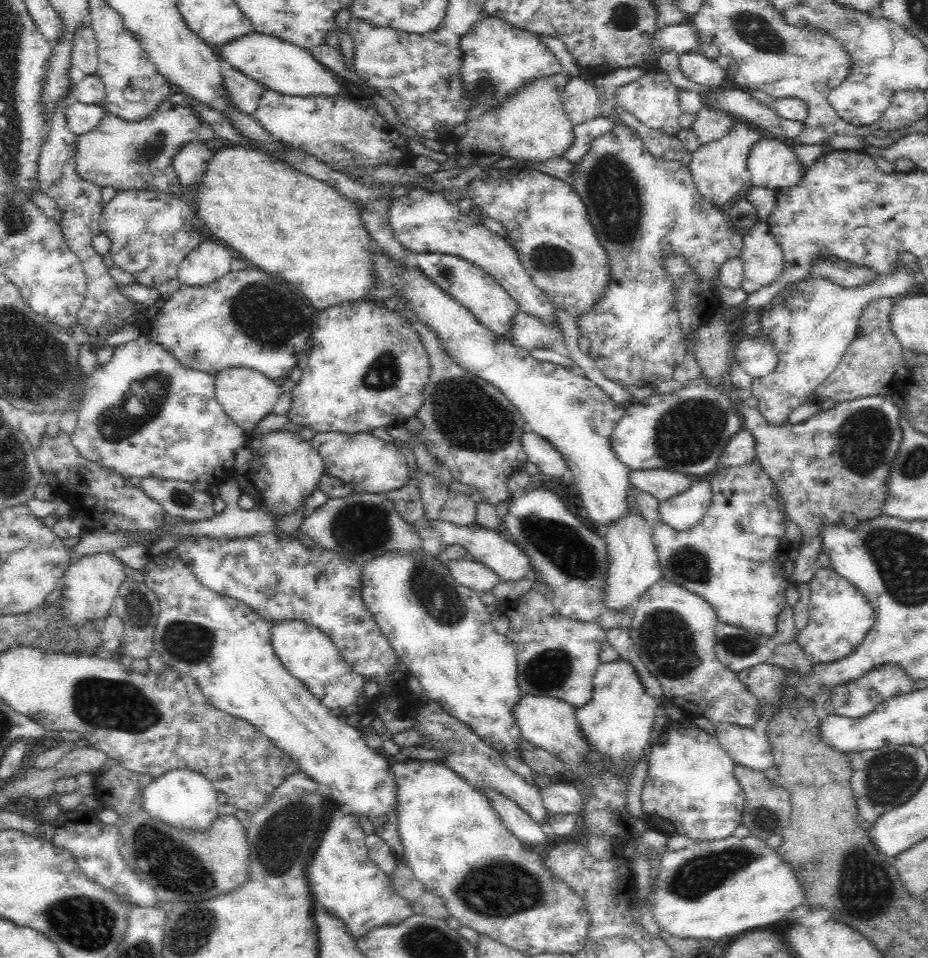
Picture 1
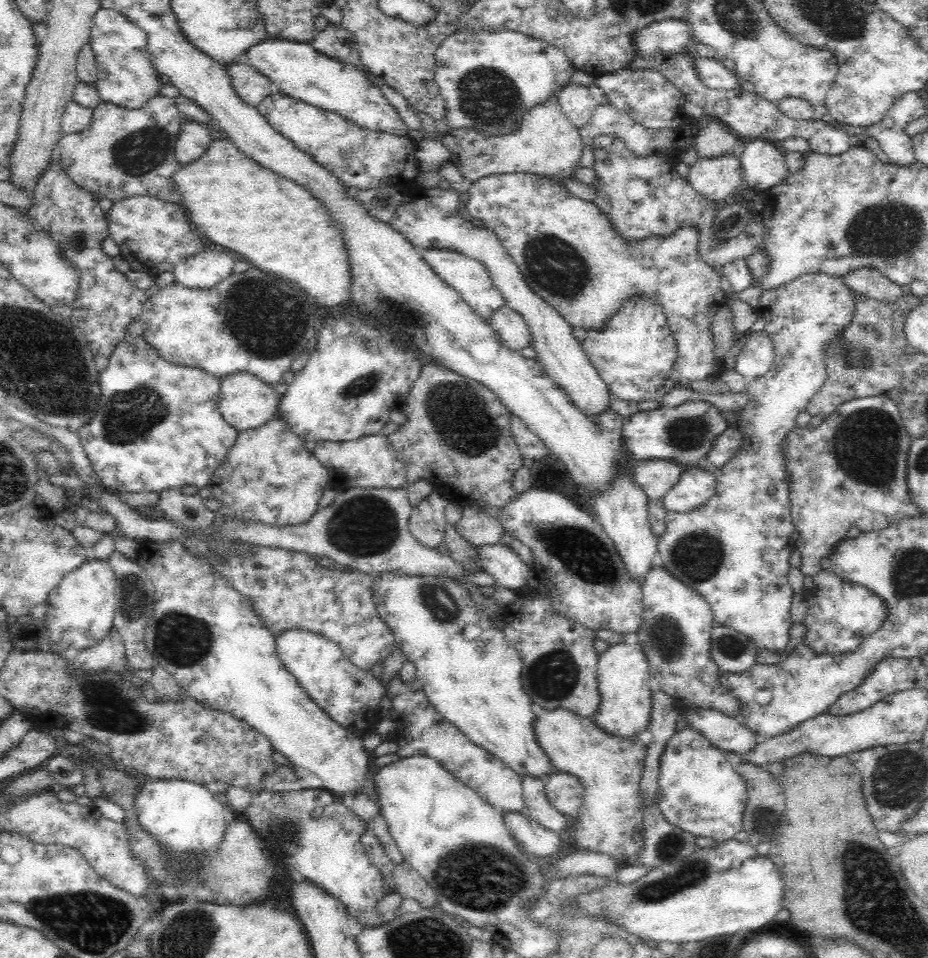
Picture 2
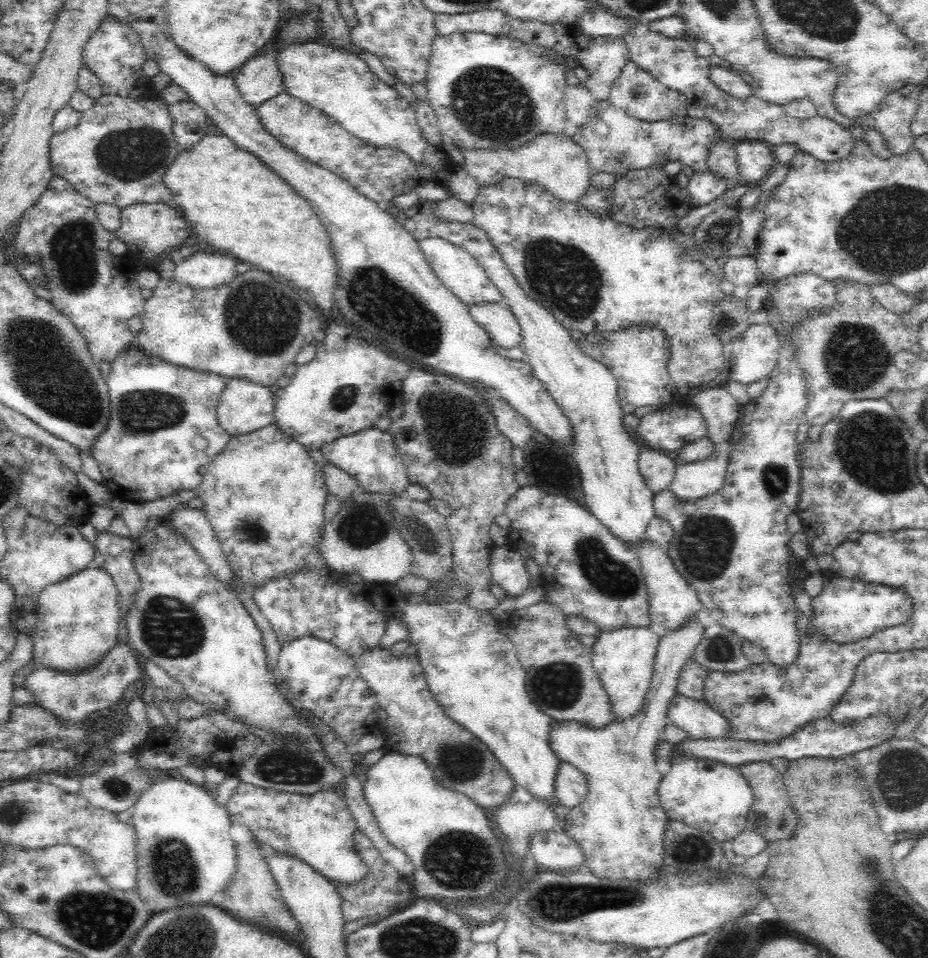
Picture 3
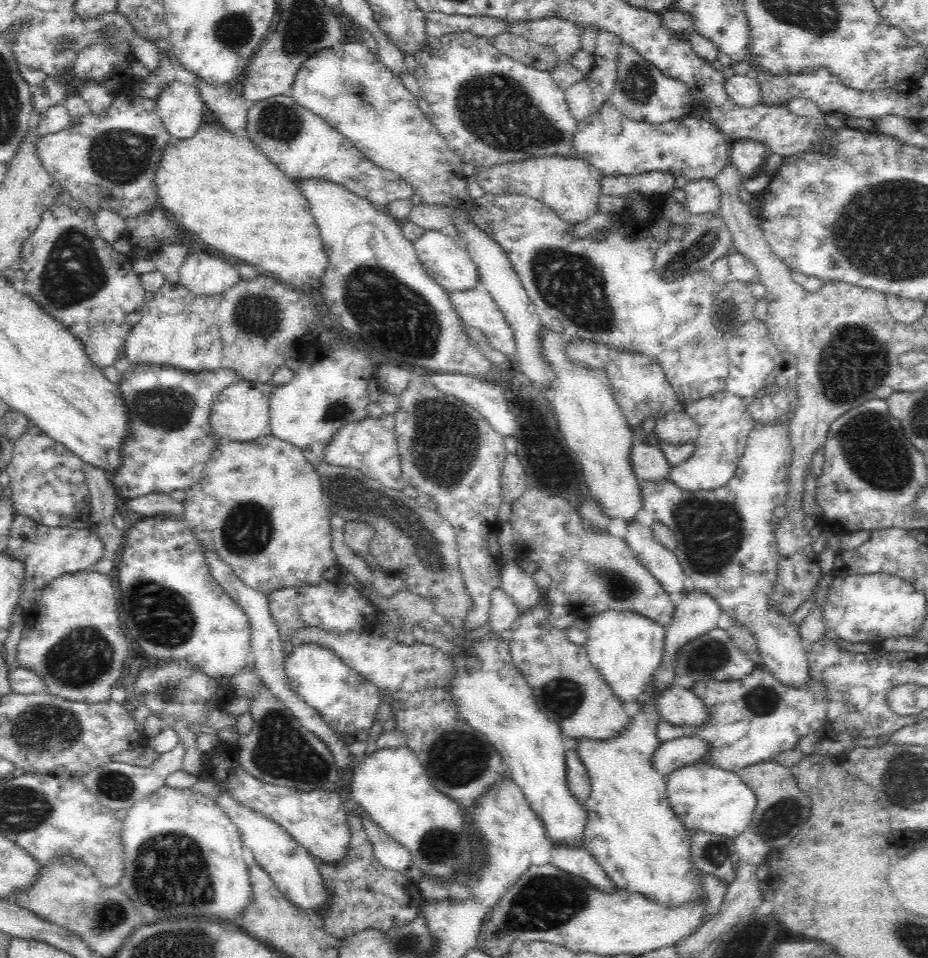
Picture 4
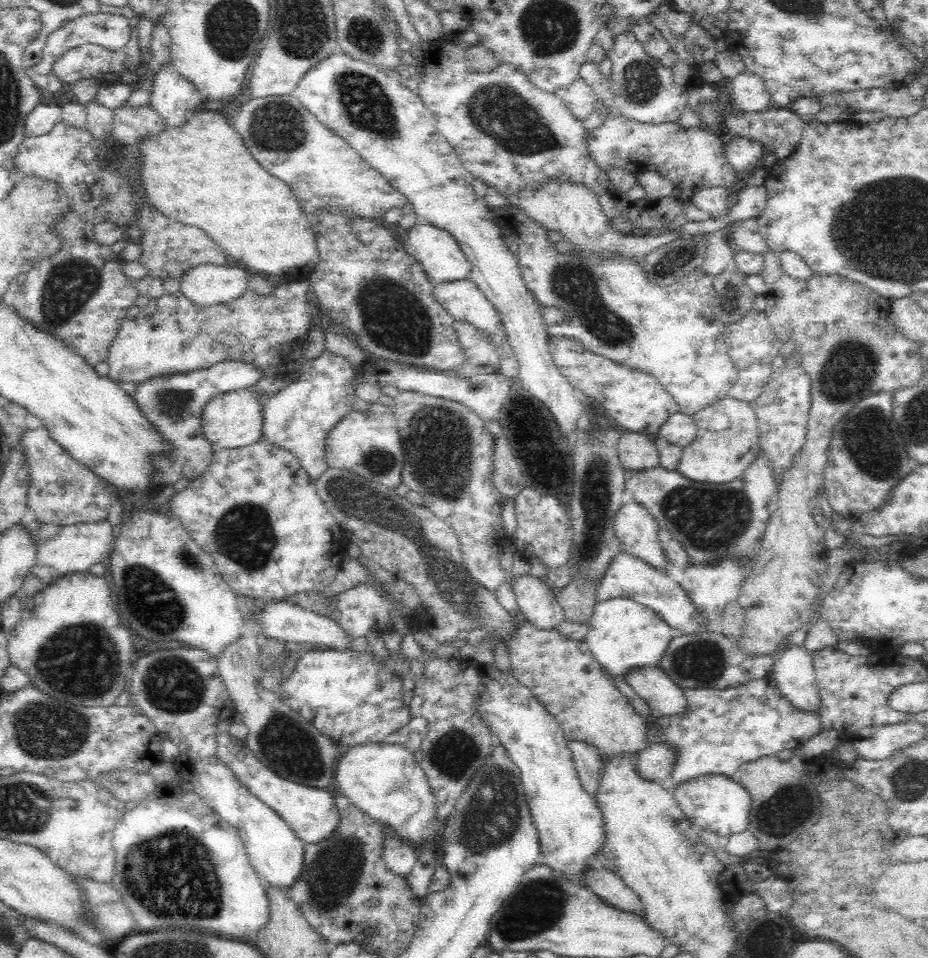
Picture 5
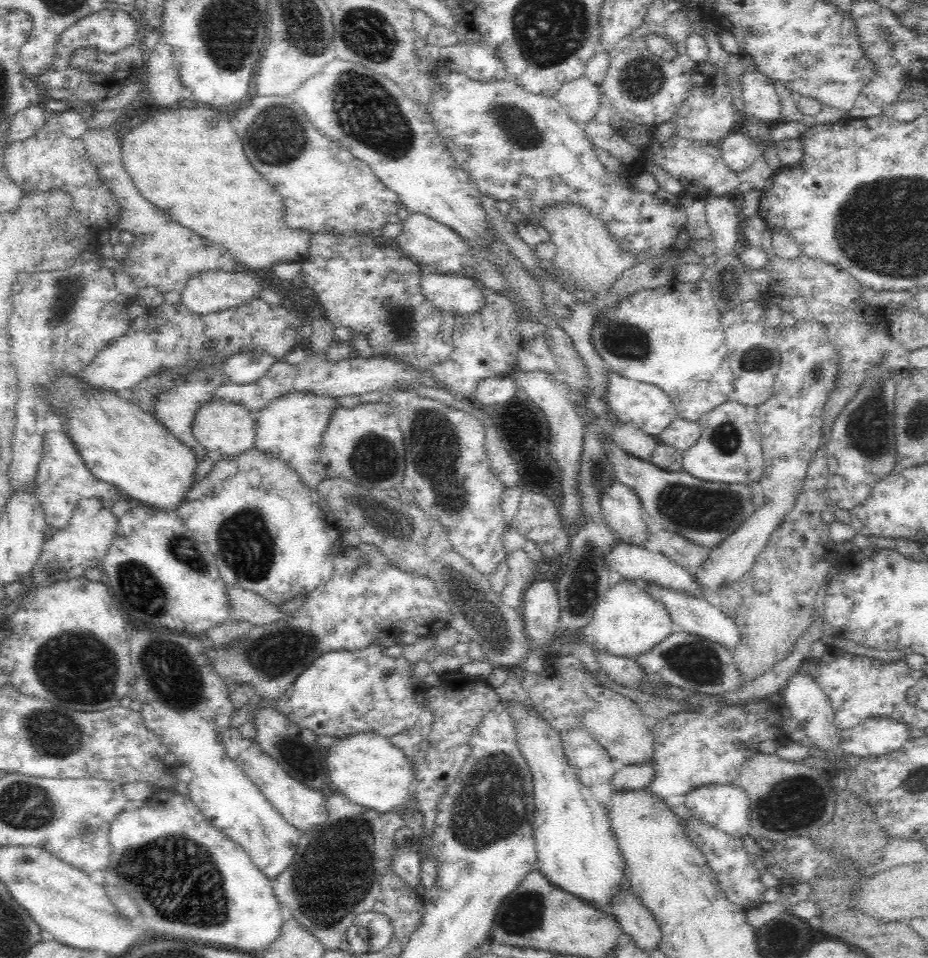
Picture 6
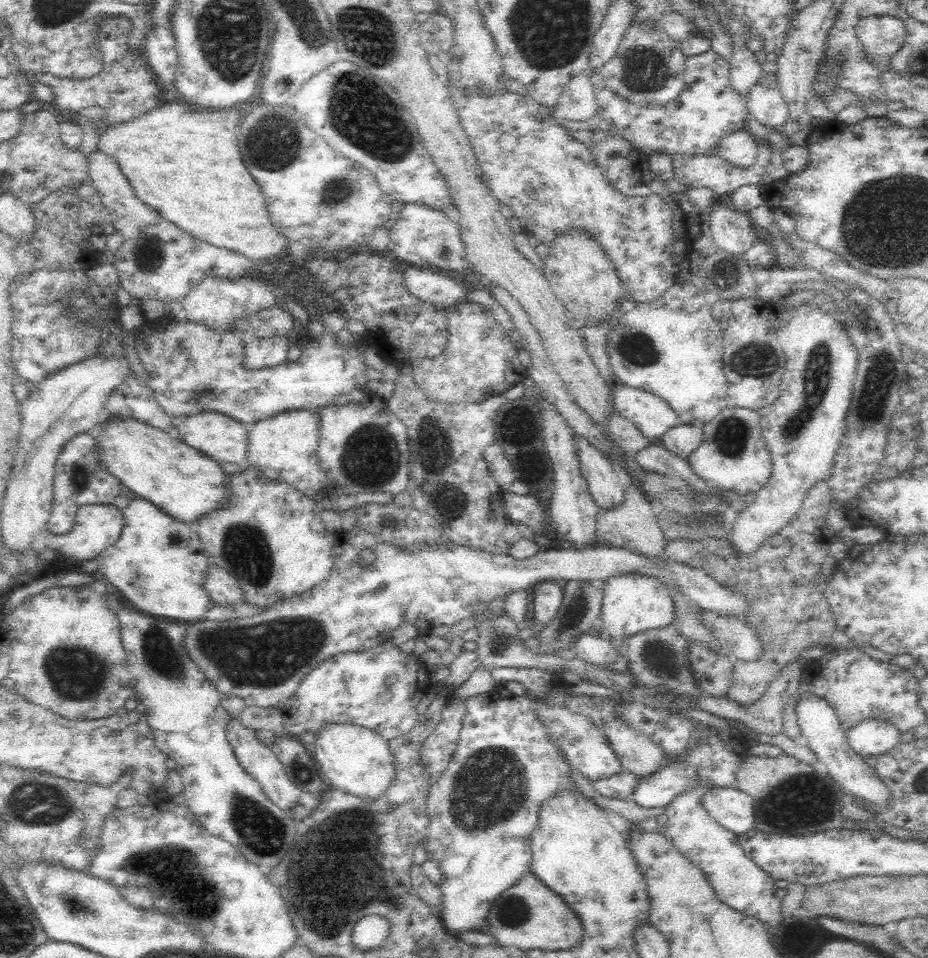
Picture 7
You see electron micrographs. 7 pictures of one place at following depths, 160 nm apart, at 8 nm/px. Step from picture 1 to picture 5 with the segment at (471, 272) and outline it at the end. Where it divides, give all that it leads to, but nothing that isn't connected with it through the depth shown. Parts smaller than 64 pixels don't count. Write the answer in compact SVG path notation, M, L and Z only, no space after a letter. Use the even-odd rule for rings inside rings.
M417 222L412 228L399 234L399 236L404 250L422 265L433 285L442 281L454 282L468 278L471 269L470 263L458 241L452 238L447 230L432 224Z

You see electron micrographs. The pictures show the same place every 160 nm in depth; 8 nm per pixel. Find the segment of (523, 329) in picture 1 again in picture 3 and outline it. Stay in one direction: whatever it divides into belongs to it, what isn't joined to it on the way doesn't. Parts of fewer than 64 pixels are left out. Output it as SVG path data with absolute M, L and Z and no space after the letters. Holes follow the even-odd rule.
M478 302L468 304L468 310L495 345L511 349L521 344L520 325L509 307L499 305L498 302Z

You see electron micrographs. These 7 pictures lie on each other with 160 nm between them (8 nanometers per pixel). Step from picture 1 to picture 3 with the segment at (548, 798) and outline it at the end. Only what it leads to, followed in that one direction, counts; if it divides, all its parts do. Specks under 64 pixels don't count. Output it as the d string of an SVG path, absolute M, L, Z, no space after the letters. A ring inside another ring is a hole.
M561 762L555 778L555 795L565 809L578 806L587 795L586 777L569 762Z

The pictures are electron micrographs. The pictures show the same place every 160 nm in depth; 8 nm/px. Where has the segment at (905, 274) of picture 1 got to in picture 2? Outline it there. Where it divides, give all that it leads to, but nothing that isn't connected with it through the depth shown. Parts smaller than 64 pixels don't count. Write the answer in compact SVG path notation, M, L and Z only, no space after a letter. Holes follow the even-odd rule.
M808 273L802 274L788 282L784 286L778 286L772 290L764 290L761 296L762 303L758 308L757 313L765 320L765 331L770 335L775 348L775 358L773 360L770 370L760 378L754 380L752 385L747 387L748 404L742 409L738 416L737 430L742 432L743 444L739 452L721 468L712 468L714 476L717 480L717 489L714 496L711 496L696 510L690 512L672 512L666 510L666 534L657 541L657 561L666 570L670 571L678 580L686 583L694 592L701 595L701 597L708 603L712 611L713 622L720 626L732 629L736 633L740 633L756 643L760 649L764 649L773 653L778 653L780 658L785 659L788 656L787 646L789 645L789 634L791 626L794 624L791 619L790 609L793 601L793 590L788 583L788 571L790 570L790 551L794 547L794 541L791 536L795 532L795 525L791 519L791 498L789 497L789 474L788 461L786 461L785 440L790 436L790 432L796 428L796 419L801 412L807 410L810 400L820 391L822 383L826 380L826 367L824 367L824 353L822 350L826 346L826 342L830 342L830 338L834 338L838 332L844 330L844 326L850 322L850 318L854 316L854 295L852 290L844 287L844 281L841 278L832 278L827 274Z

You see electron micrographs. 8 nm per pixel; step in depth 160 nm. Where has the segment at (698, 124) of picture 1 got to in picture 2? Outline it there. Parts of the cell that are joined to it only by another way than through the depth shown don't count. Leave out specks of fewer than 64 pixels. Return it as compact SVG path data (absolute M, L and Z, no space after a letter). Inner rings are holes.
M704 119L701 122L699 133L695 138L695 150L698 158L739 154L742 141L730 132L726 125L714 119Z

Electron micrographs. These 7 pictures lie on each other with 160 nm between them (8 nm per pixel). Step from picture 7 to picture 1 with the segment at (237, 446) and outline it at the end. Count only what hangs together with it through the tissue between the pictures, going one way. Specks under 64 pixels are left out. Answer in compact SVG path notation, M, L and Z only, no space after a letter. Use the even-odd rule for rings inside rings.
M229 368L221 370L215 376L215 398L223 412L244 431L253 432L269 414L273 413L282 389L266 375L249 368Z

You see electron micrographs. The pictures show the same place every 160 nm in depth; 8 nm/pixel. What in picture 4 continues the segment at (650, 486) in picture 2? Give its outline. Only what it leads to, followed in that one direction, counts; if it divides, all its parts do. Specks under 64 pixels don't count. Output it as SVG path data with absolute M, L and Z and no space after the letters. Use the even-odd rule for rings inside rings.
M641 434L634 438L630 447L630 465L639 481L654 482L658 478L668 477L669 465L660 448L645 443Z

